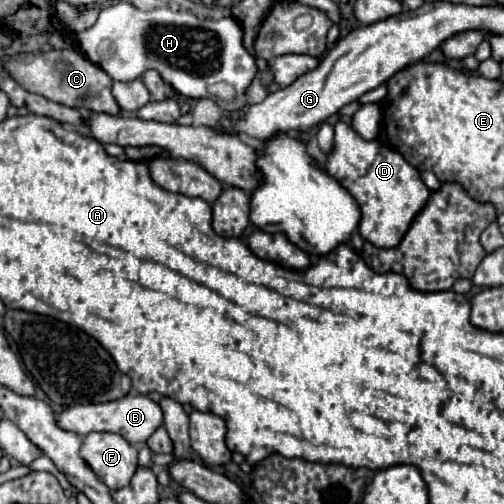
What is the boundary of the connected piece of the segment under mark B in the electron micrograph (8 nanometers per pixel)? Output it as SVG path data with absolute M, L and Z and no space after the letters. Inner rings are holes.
M125 395L123 399L109 401L109 403L89 403L89 405L67 407L57 417L57 423L59 427L67 431L75 431L79 435L89 435L91 431L109 431L125 437L131 443L139 443L139 441L147 441L149 435L163 425L163 411L147 395Z

